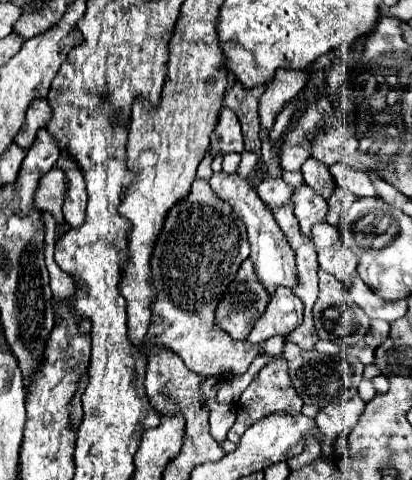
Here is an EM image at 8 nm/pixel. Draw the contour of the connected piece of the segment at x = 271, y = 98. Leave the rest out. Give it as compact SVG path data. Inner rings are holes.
M277 71L277 79L273 79L271 85L267 85L265 93L259 99L259 119L261 119L261 131L269 133L275 117L279 111L303 89L307 81L305 71Z

